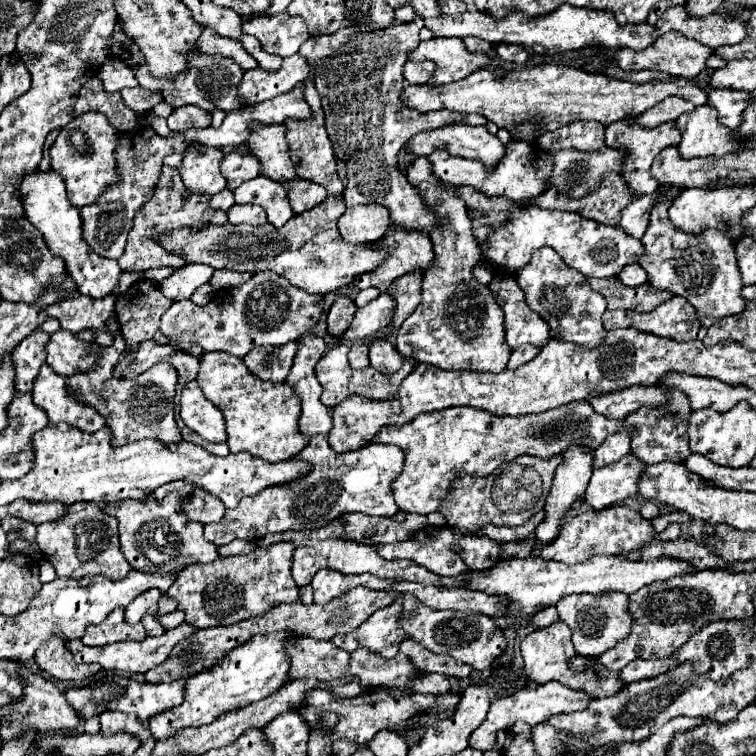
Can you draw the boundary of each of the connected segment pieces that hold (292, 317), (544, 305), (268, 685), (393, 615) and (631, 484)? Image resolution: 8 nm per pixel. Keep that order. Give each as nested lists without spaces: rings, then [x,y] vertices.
[[[257,272],[245,284],[221,290],[229,296],[215,296],[207,306],[197,306],[191,300],[173,302],[161,318],[161,332],[171,344],[199,344],[203,352],[223,350],[243,358],[253,346],[279,346],[289,340],[299,340],[313,324],[317,324],[323,304],[321,296],[307,294],[291,286],[289,280],[275,272]]]
[[[539,248],[531,264],[517,272],[517,282],[527,296],[527,304],[549,324],[551,338],[569,340],[583,348],[597,348],[605,340],[607,330],[601,320],[607,308],[605,298],[593,292],[587,278],[567,266],[553,248]]]
[[[255,636],[255,640],[249,640],[247,644],[231,650],[219,664],[215,664],[215,668],[191,676],[189,684],[185,684],[183,702],[163,714],[151,716],[147,720],[149,732],[155,736],[155,740],[163,740],[183,728],[201,728],[225,712],[245,708],[275,692],[289,680],[289,660],[285,654],[285,642],[289,638],[291,636]]]
[[[395,600],[391,606],[377,610],[353,632],[337,634],[331,640],[335,646],[347,652],[355,652],[357,648],[367,648],[371,652],[381,654],[383,658],[393,658],[399,650],[399,642],[407,638],[407,634],[397,622],[399,616],[401,616],[401,600]]]
[[[627,454],[611,466],[593,470],[591,482],[585,492],[585,504],[593,510],[603,510],[615,502],[635,496],[643,466],[645,464],[637,456]]]

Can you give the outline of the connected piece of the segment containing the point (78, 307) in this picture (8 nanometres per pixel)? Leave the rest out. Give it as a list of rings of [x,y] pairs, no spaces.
[[[73,292],[67,300],[61,300],[61,304],[53,304],[49,310],[49,316],[57,318],[61,322],[63,330],[79,332],[79,330],[93,330],[97,334],[95,342],[101,346],[111,346],[113,338],[105,328],[105,320],[115,310],[117,296],[111,294],[103,300],[95,300],[83,294]]]

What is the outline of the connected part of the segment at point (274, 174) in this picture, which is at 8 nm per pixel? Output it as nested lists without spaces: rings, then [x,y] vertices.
[[[271,124],[271,128],[255,128],[247,140],[253,156],[263,164],[261,174],[267,174],[277,182],[295,178],[295,168],[291,168],[291,160],[287,156],[285,132],[285,126],[275,128]]]

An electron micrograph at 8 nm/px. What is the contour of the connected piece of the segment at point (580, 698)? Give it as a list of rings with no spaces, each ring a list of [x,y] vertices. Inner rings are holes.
[[[547,682],[547,684],[539,684],[539,686],[525,686],[509,696],[503,696],[499,700],[495,700],[491,704],[491,710],[487,714],[487,718],[483,720],[483,724],[471,732],[469,736],[469,746],[475,750],[493,750],[495,748],[495,736],[499,730],[507,730],[511,728],[515,722],[525,722],[525,724],[539,724],[545,722],[549,716],[553,714],[569,714],[575,710],[583,710],[587,708],[591,698],[587,698],[585,692],[575,692],[559,682]]]

